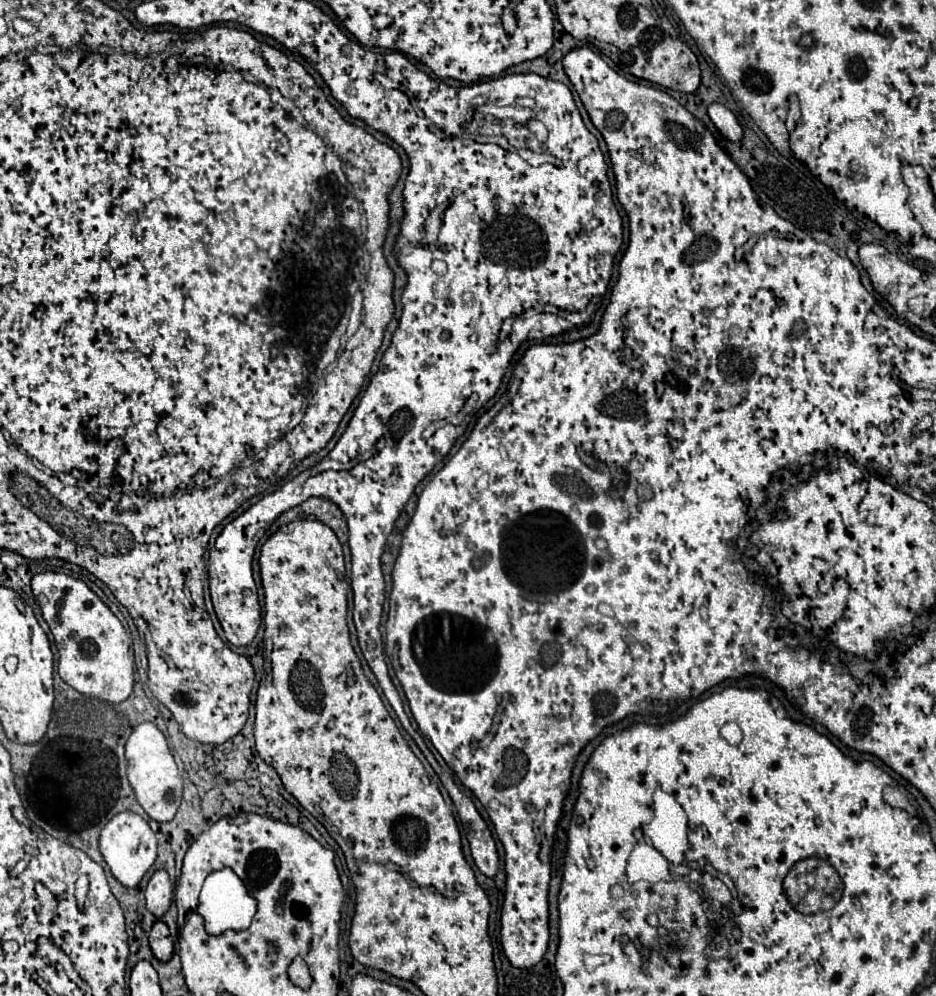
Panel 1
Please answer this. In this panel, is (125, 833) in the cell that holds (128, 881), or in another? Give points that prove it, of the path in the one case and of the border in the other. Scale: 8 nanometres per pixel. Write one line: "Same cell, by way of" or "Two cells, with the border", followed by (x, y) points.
Same cell, by way of (125, 857)

